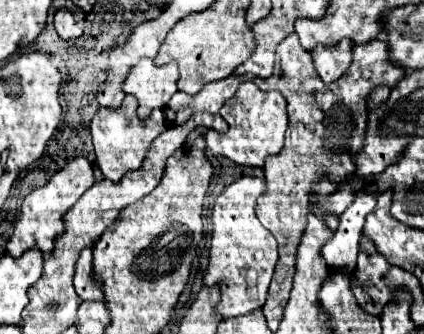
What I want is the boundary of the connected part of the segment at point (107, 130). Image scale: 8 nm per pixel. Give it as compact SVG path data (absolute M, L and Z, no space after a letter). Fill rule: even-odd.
M125 96L123 104L115 110L101 110L93 116L91 124L91 136L93 136L93 148L97 156L97 166L101 168L103 176L111 182L119 182L127 172L137 170L159 132L167 130L167 122L163 122L163 112L153 110L145 120L139 120L135 114L135 100L131 96Z

